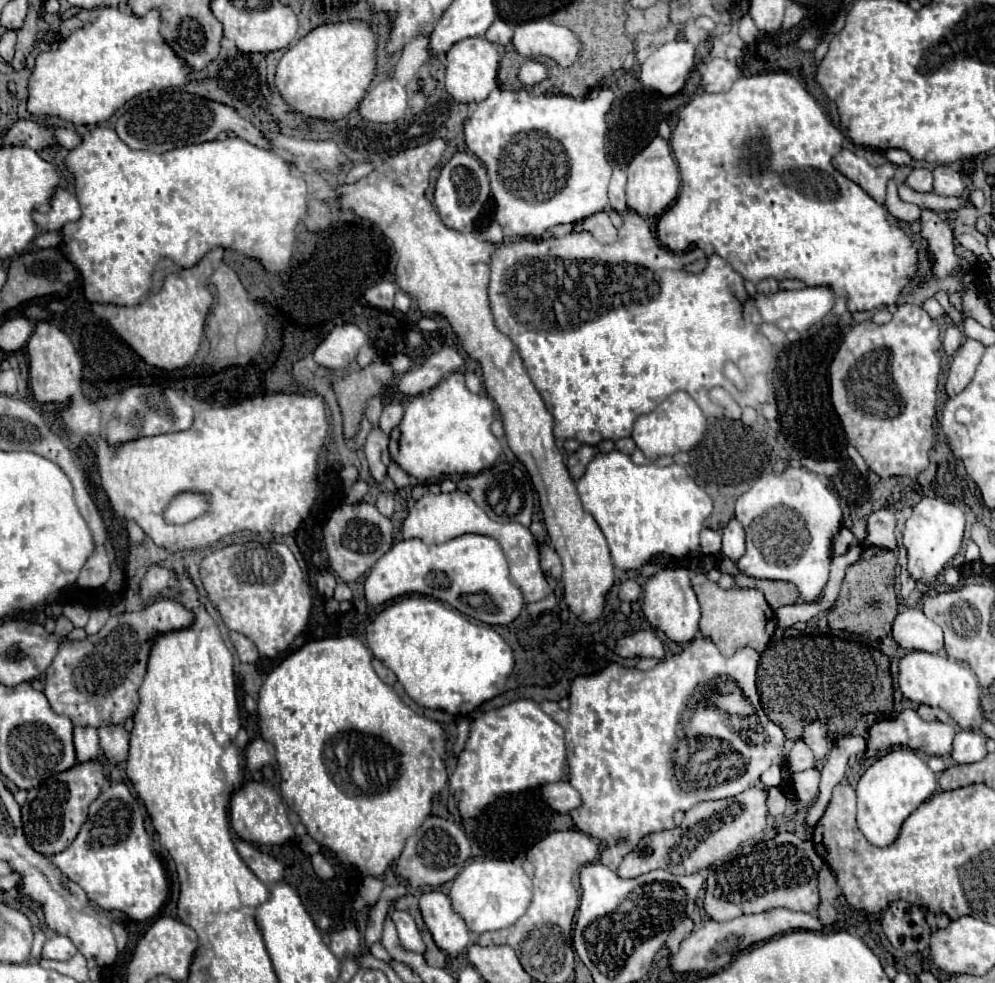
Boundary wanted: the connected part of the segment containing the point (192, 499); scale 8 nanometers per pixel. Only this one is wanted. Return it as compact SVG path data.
M181 492L171 498L167 508L163 510L163 518L167 524L187 524L199 516L209 512L209 496L203 492Z

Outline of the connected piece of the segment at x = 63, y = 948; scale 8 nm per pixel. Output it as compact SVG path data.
M53 936L45 942L41 958L45 958L45 960L69 960L75 954L77 954L77 948L71 944L69 938Z

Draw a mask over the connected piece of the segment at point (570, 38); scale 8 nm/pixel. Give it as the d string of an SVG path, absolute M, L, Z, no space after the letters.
M545 18L519 24L511 44L521 56L553 58L563 66L573 64L579 52L579 40L571 34L571 30L547 22Z

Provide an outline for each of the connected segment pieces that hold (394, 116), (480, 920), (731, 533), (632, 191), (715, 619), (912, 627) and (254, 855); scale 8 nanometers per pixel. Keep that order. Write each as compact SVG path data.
M387 78L371 88L361 100L361 116L371 122L395 122L407 108L407 92L395 78Z
M473 860L459 876L453 880L449 898L453 910L463 918L473 934L483 934L489 930L501 930L515 924L531 904L533 886L531 878L519 864L503 860Z
M731 520L723 530L723 550L725 556L729 556L733 562L737 562L745 554L745 530L739 520Z
M655 138L643 152L639 152L627 166L627 206L641 216L659 216L673 204L679 190L679 168L671 154L669 142Z
M701 572L693 576L693 590L695 590L699 606L701 606L699 630L705 638L713 640L713 644L725 656L733 656L743 646L751 646L759 654L767 648L767 644L777 628L777 620L775 620L775 612L769 608L761 590L743 590L743 588L723 590L717 586L717 582L709 580Z
M905 608L893 622L893 640L907 652L939 652L943 650L943 632L919 608Z
M235 838L235 846L237 846L237 852L243 858L243 862L249 866L249 870L253 874L257 874L257 878L263 884L271 886L283 878L283 864L279 860L275 860L269 854L263 854L259 848L255 848L253 844L249 844L241 838Z

